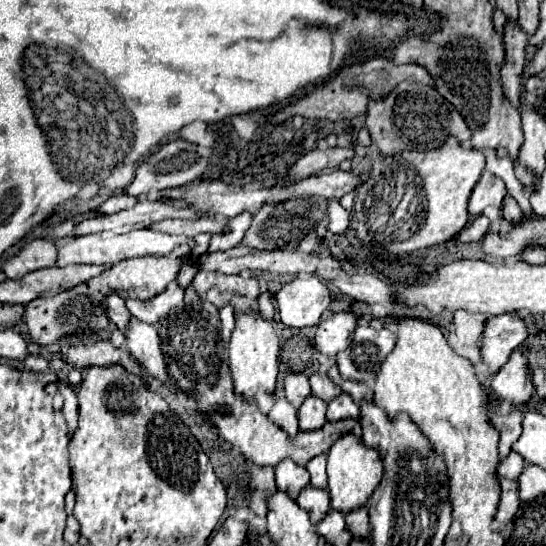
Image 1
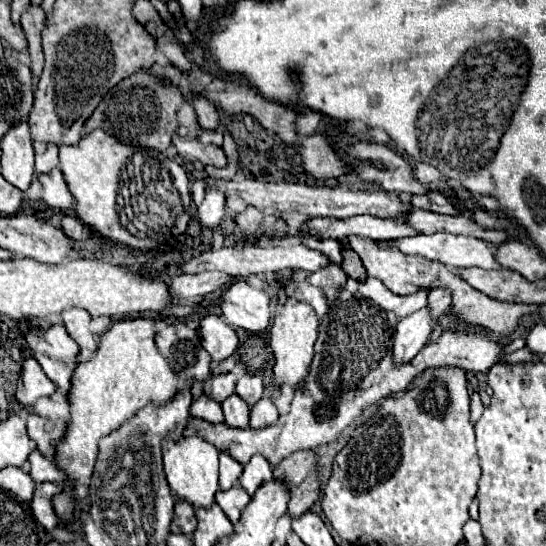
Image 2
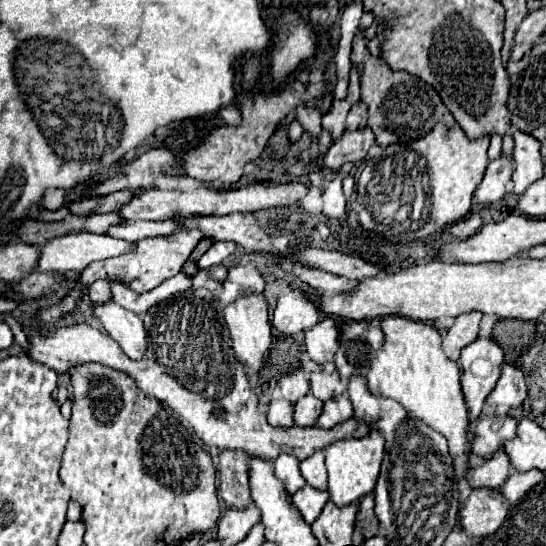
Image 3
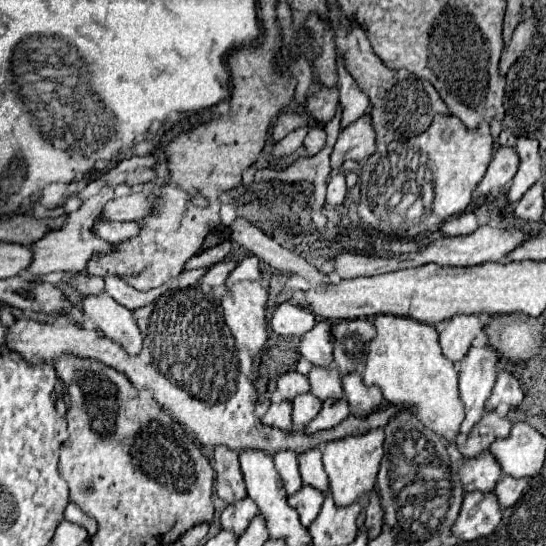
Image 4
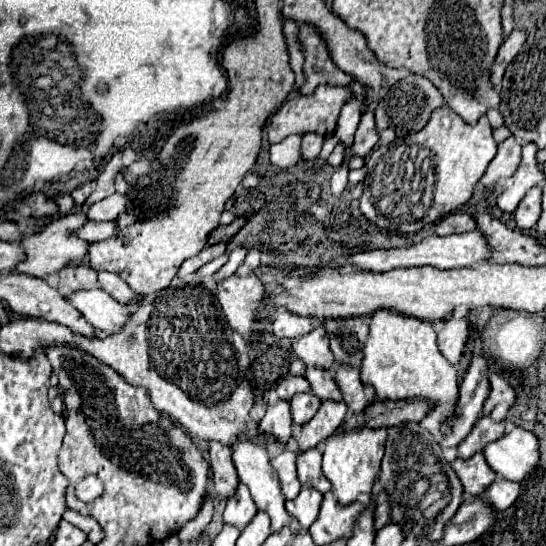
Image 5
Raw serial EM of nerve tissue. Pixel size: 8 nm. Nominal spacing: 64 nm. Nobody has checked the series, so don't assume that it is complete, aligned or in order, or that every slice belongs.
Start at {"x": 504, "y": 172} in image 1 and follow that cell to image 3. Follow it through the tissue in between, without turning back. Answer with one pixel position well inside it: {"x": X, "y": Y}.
{"x": 495, "y": 150}

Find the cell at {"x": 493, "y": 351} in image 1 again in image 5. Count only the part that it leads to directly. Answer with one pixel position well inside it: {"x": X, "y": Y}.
{"x": 474, "y": 389}

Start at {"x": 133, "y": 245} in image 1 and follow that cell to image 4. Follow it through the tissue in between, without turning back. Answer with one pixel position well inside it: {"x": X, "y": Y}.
{"x": 67, "y": 250}

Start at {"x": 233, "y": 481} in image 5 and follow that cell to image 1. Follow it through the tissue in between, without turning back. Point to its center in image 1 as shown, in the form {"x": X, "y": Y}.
{"x": 263, "y": 481}

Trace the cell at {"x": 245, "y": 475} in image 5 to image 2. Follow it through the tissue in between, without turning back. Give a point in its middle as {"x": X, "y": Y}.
{"x": 252, "y": 535}

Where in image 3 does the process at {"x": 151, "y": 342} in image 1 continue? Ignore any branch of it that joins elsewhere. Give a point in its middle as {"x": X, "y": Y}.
{"x": 125, "y": 327}

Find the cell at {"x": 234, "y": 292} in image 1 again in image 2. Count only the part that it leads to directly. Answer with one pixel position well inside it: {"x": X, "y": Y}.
{"x": 330, "y": 279}

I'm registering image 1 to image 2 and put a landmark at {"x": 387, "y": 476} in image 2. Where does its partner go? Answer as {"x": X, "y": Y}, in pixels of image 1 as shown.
{"x": 158, "y": 476}

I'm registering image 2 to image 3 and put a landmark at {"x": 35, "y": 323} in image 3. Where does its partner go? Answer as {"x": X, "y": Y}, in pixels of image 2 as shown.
{"x": 510, "y": 323}

